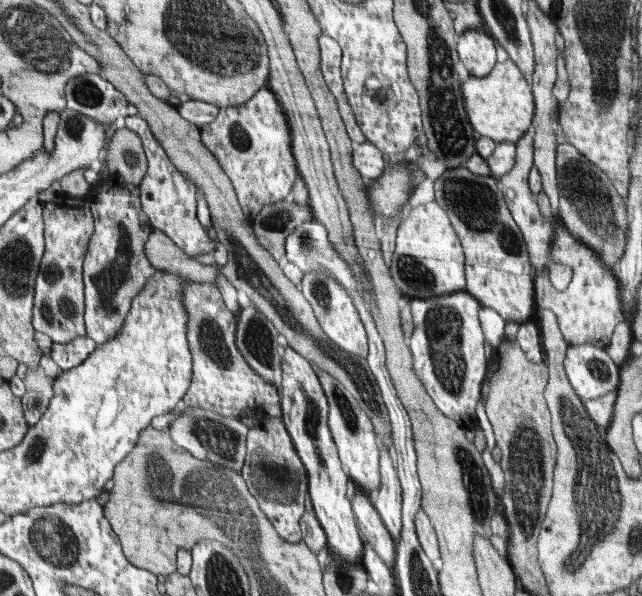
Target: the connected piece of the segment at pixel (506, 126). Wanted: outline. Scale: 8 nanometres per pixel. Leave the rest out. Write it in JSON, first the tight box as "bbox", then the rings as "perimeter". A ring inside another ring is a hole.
{"bbox":[463,59,536,144],"perimeter":[[[512,59],[498,61],[482,78],[472,76],[463,84],[463,93],[467,101],[468,117],[478,135],[487,136],[496,144],[502,141],[515,144],[532,128],[536,112],[534,92],[519,65]]]}

